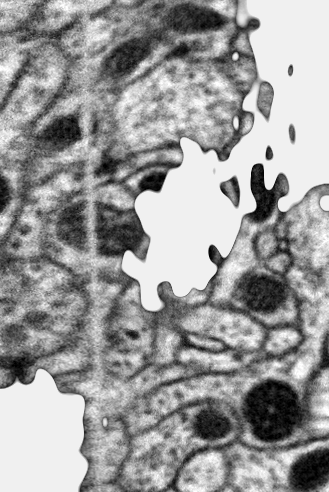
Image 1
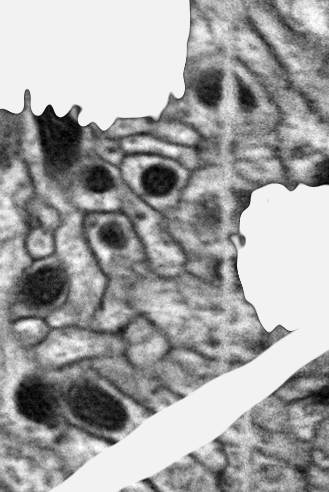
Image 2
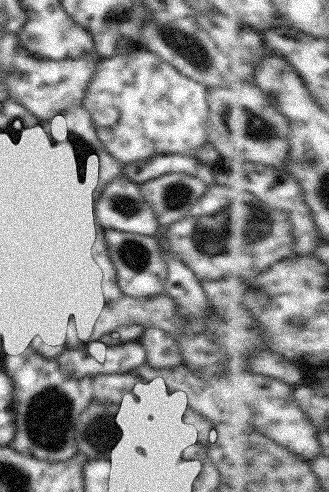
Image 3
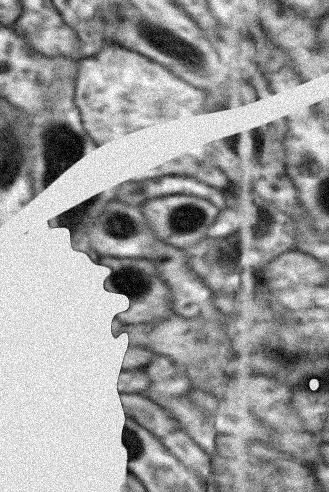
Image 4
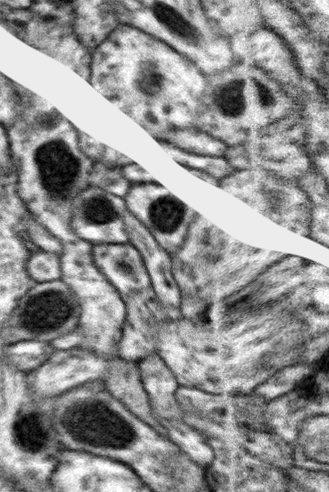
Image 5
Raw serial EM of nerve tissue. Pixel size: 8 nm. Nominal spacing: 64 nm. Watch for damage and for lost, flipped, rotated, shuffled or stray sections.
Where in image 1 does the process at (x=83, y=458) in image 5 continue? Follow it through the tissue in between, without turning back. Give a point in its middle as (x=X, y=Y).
(x=201, y=473)

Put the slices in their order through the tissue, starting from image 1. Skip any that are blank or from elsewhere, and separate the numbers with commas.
1, 3, 4, 2, 5

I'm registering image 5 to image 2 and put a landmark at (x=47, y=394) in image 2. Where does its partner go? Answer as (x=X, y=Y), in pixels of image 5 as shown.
(x=45, y=423)

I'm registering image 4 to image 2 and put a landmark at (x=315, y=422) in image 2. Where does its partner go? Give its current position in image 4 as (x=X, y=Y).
(x=321, y=413)

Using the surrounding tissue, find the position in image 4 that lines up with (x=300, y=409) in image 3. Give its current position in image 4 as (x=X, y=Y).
(x=303, y=417)

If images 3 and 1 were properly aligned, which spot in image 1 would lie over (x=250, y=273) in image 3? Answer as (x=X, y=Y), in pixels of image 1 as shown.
(x=79, y=272)

